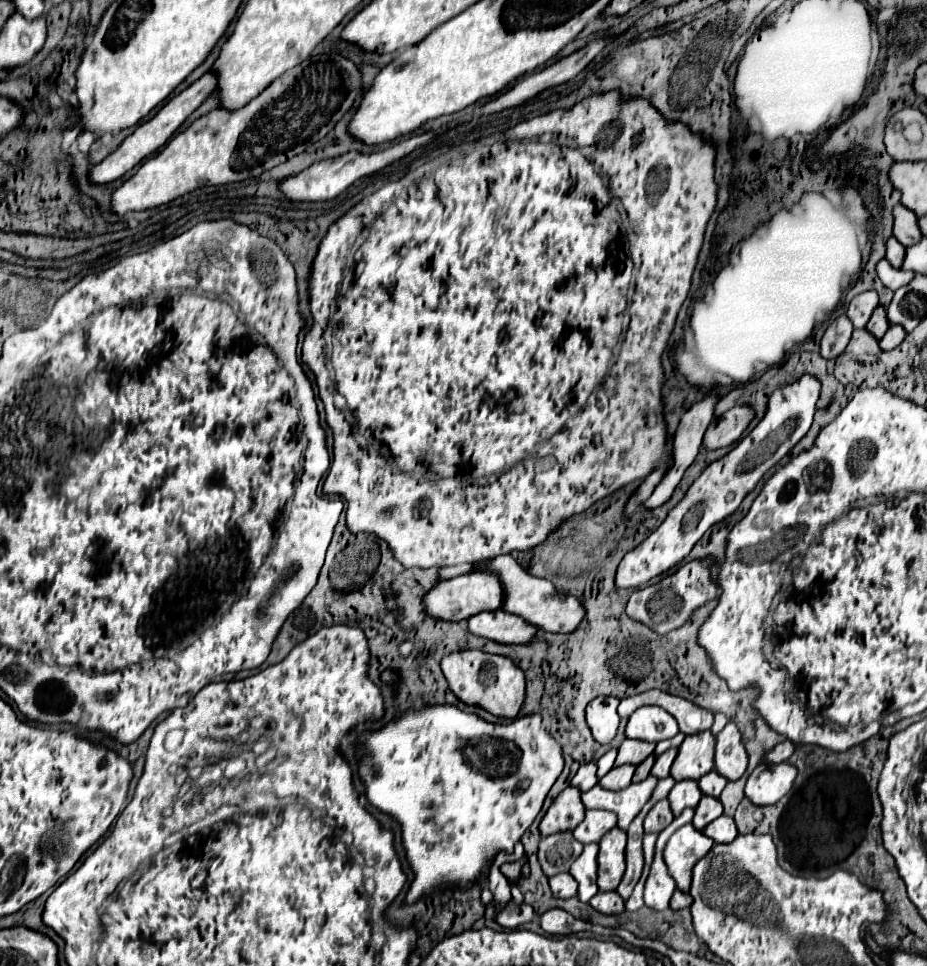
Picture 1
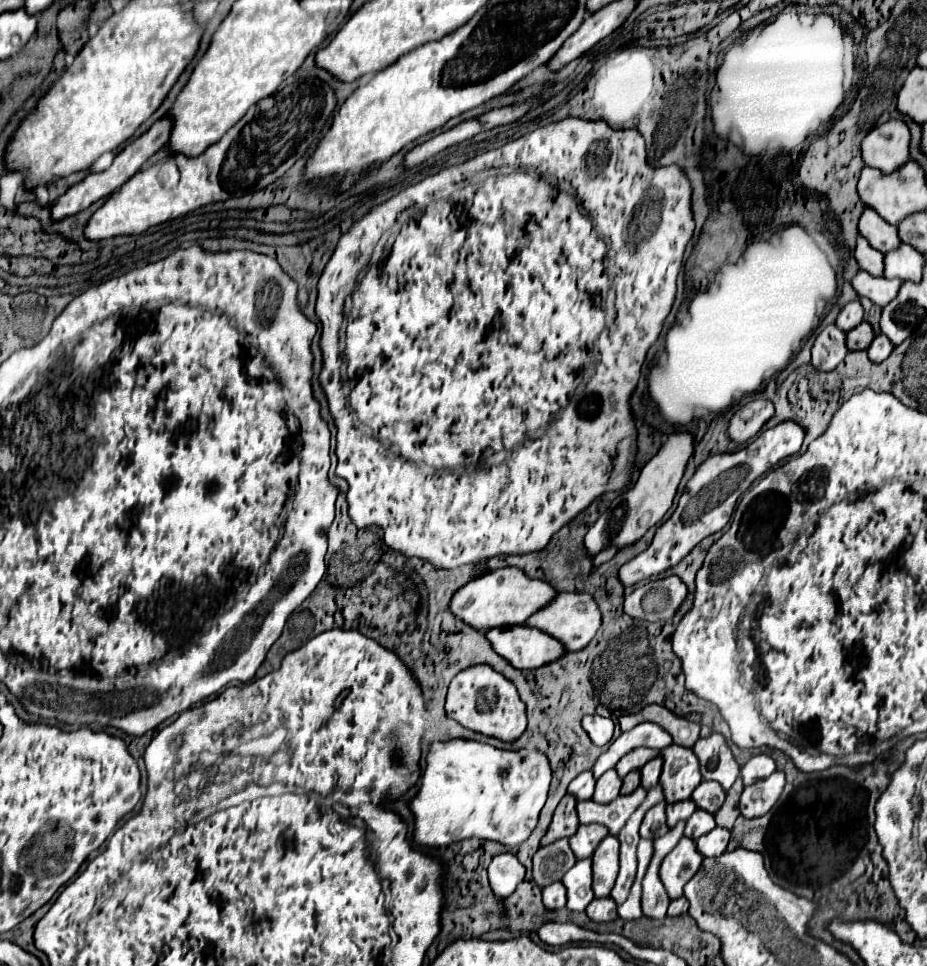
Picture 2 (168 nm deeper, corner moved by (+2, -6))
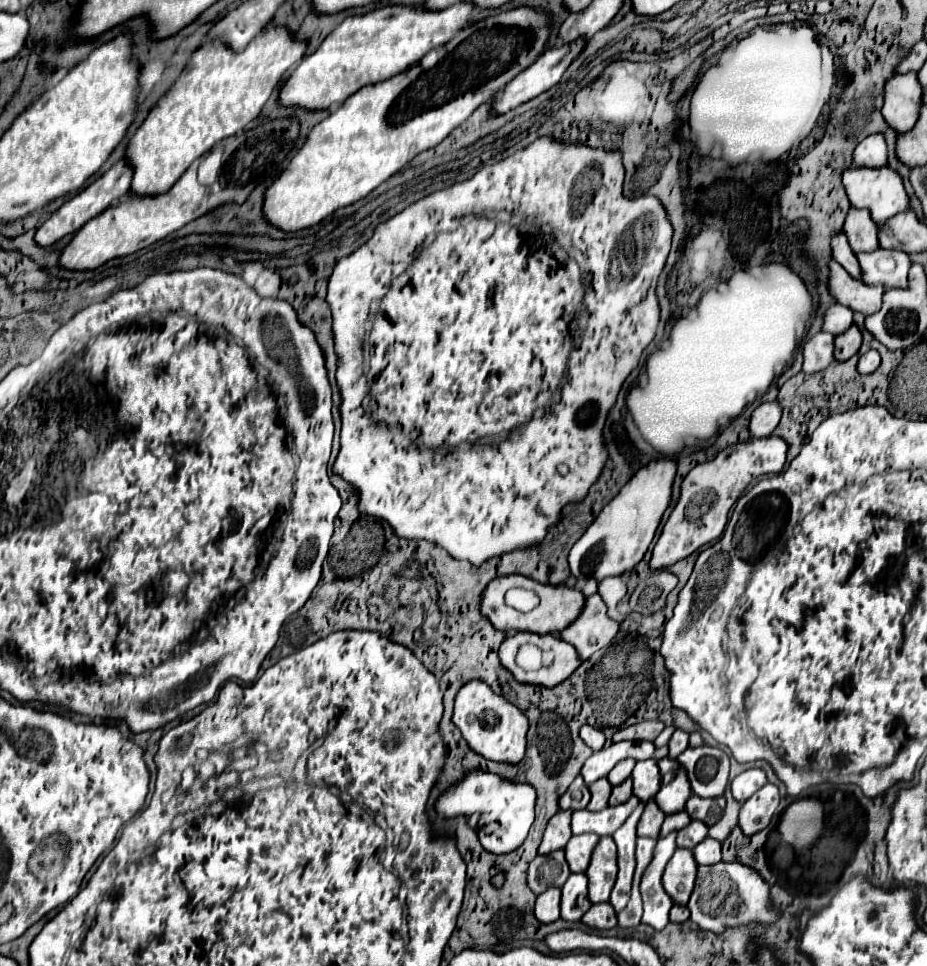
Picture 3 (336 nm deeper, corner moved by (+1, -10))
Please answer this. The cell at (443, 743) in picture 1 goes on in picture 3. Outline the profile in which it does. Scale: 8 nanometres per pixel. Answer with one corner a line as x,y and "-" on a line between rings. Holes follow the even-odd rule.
470,769
462,775
460,781
450,785
436,799
436,813
446,819
466,817
468,825
478,833
480,843
490,853
510,853
518,849
534,823
534,807
536,807
536,789
530,783
518,783
512,779
504,779
498,773
490,773
484,769

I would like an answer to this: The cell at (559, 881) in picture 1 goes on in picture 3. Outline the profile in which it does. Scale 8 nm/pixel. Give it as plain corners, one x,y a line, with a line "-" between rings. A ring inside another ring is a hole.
550,887
542,895
538,895
534,915
542,923
550,923
550,921
558,921
560,919
560,889
558,887

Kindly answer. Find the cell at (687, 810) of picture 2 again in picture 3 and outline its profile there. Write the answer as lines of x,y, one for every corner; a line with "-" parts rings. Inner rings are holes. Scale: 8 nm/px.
686,811
666,815
666,821
664,821
664,825
662,825
662,835
668,835
670,831
680,831
680,829
686,827
688,823
690,823
690,815
688,815

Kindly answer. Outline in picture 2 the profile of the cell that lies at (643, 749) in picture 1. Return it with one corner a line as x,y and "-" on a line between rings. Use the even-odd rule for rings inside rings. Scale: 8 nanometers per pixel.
643,747
641,749
633,749
633,751
629,751
627,755
623,755
619,759
619,763
615,765
615,771
617,771
619,777
625,777
629,771
641,769
649,759
653,759
657,755
659,755
659,751
653,751
653,749
643,749

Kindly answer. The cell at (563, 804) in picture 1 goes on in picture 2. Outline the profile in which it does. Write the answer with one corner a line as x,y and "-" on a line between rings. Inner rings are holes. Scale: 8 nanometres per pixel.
565,795
561,799
561,803
557,805
557,809
553,813
553,821
551,821
541,845
549,845
549,843
553,843
557,839
571,837
577,831
579,819
577,819
575,805
577,805
577,801
573,799
573,795

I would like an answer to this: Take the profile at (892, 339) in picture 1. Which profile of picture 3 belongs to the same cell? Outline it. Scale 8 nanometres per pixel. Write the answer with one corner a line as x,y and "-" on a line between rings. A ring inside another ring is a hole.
870,349
866,351
860,361
858,361
858,371
860,373
872,373
876,367
880,365
880,353
876,349

